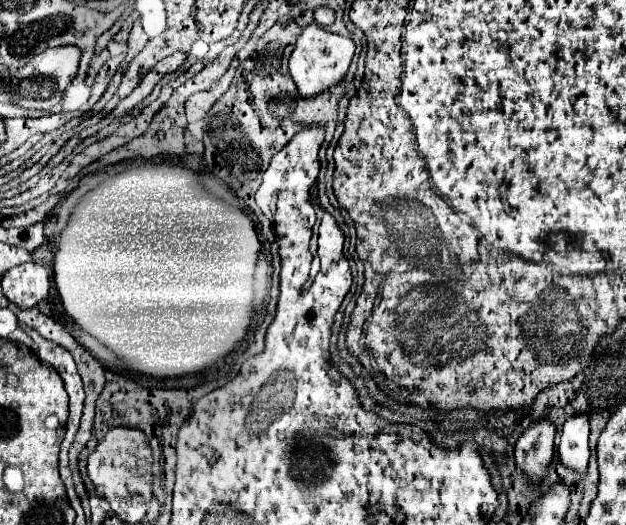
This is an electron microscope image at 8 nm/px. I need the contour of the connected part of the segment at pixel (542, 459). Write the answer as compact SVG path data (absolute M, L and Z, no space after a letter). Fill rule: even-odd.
M548 418L534 420L522 436L516 440L514 456L516 466L524 470L532 484L538 484L546 476L546 468L554 458L554 438L556 438L556 424Z

